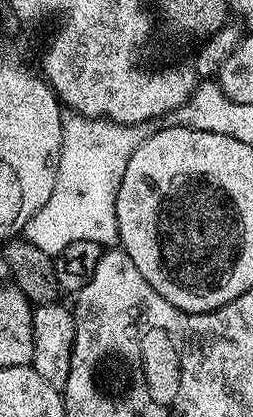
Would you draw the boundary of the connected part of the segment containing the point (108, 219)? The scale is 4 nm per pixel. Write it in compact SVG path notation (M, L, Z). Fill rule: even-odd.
M77 113L64 117L53 196L49 196L45 208L29 220L22 237L33 244L33 248L41 248L41 252L52 256L65 252L65 248L77 244L77 240L93 240L93 244L104 248L118 247L115 197L123 179L123 169L140 141L138 126L122 126L106 118L86 118Z

